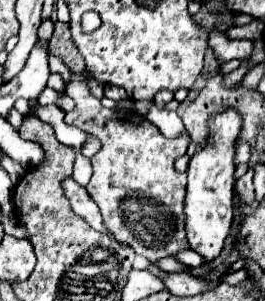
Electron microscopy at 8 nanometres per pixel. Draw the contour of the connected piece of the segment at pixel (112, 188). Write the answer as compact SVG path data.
M71 82L67 94L77 102L77 108L67 112L65 122L101 140L101 150L91 158L93 176L87 184L87 192L101 208L109 234L151 262L189 250L183 212L187 174L173 168L175 158L187 152L187 138L169 140L147 118L101 106L101 102L89 94L85 82Z

